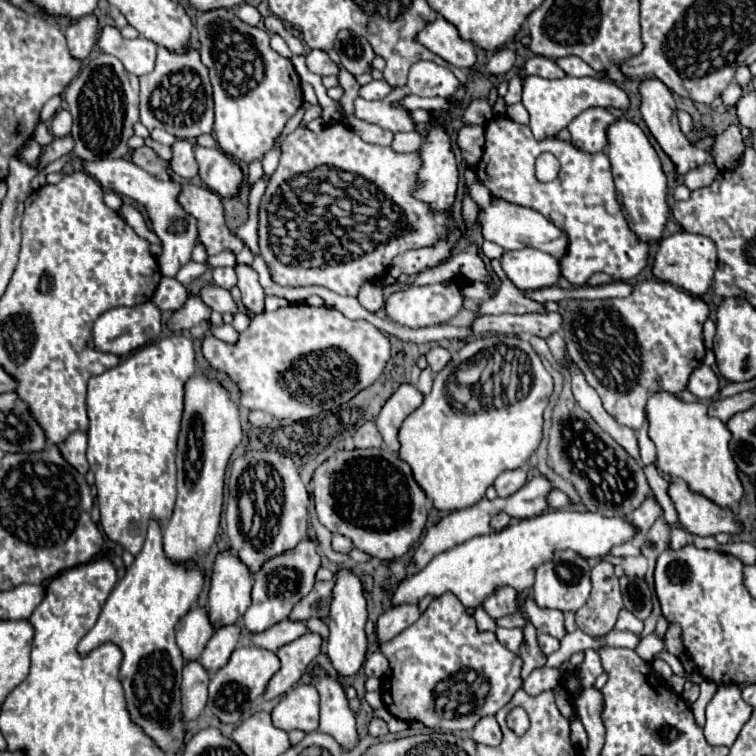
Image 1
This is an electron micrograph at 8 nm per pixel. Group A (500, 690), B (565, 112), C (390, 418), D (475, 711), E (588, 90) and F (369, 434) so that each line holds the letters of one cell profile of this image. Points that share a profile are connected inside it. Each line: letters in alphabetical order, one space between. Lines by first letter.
A D
B E
C
F

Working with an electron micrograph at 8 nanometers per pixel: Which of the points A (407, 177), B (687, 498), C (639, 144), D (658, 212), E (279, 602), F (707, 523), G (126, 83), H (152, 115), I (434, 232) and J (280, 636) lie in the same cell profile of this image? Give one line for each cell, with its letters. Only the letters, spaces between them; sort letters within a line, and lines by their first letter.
A I
B F
C D
E
G
H
J

